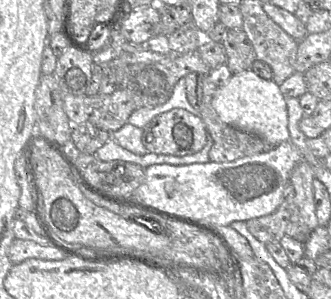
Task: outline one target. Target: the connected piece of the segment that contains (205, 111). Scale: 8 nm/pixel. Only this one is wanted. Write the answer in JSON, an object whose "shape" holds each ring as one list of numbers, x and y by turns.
{"shape":[[209,75,204,76,199,113,213,141,209,151,210,162,232,162,268,150,269,145,261,137,233,128,219,118,211,104,217,88]]}

